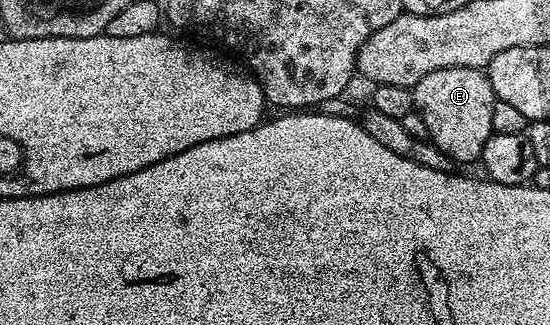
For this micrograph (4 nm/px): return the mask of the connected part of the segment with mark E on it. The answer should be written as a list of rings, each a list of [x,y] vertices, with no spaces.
[[[442,69],[425,75],[413,87],[415,112],[425,119],[427,136],[449,159],[478,162],[485,143],[491,137],[495,92],[486,72],[481,69]]]

